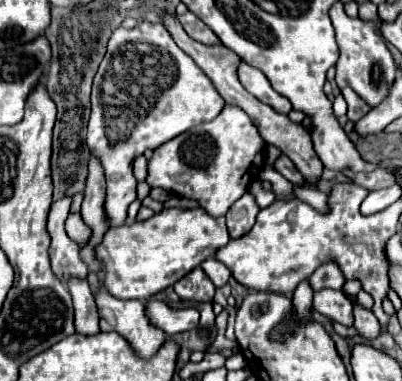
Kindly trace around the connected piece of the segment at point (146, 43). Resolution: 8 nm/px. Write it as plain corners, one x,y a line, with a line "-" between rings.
140,22
136,28
126,30
118,28
108,40
108,52
98,68
92,86
92,114
88,122
88,148
102,160
104,174
106,174
106,222
108,226
120,226
126,222
126,210
130,202
136,200
136,178
132,174
132,162
144,150
154,150
166,140
208,122
220,114
224,108
222,96
214,86
210,86
210,78
194,66
194,62
184,54
182,48
170,38
170,32
162,24

